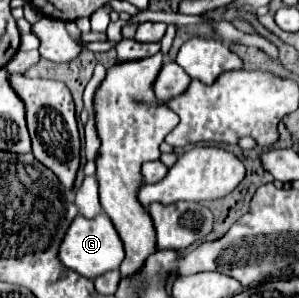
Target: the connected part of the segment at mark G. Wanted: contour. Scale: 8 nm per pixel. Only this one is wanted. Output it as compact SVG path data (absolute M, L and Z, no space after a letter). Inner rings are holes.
M78 214L60 244L60 260L70 270L76 270L84 278L92 280L110 270L118 270L124 260L124 246L112 220L106 214L100 214L96 218L84 218L82 214Z

